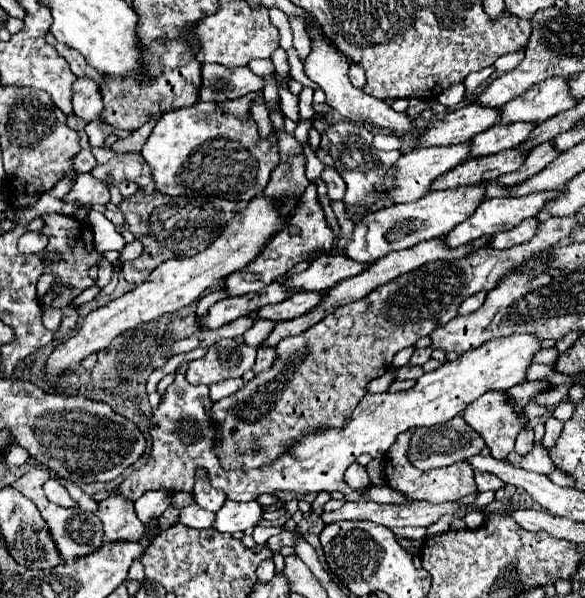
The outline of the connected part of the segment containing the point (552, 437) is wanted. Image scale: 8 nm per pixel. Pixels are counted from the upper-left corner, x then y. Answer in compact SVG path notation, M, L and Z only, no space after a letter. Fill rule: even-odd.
M549 418L549 420L545 422L543 446L545 446L549 452L555 448L555 442L557 442L557 438L559 438L561 430L563 430L563 422L559 422L559 420L555 420L555 418Z

